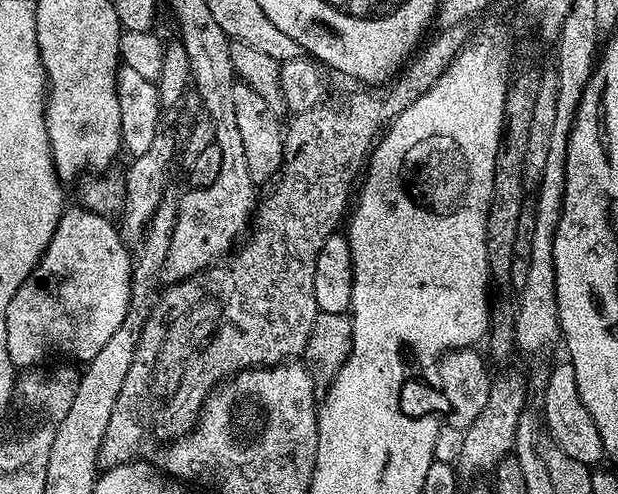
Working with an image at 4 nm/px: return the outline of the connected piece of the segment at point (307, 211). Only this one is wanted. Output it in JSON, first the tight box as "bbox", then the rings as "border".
{"bbox":[97,23,469,466],"border":[[[462,23],[441,29],[433,45],[426,44],[398,72],[395,79],[382,87],[358,88],[358,93],[351,94],[342,103],[341,109],[322,103],[311,111],[292,114],[293,122],[287,125],[283,133],[285,157],[281,160],[279,176],[269,197],[263,198],[262,201],[260,198],[251,221],[253,241],[247,242],[245,246],[242,244],[236,252],[226,256],[223,263],[211,265],[200,273],[183,278],[182,281],[172,282],[168,286],[169,290],[152,302],[145,326],[139,335],[139,343],[133,352],[131,367],[127,367],[127,379],[123,379],[115,411],[111,411],[107,435],[103,435],[103,443],[97,456],[102,466],[122,465],[134,460],[140,454],[137,452],[148,443],[149,433],[155,440],[161,441],[160,443],[168,443],[190,433],[197,423],[197,418],[201,416],[201,407],[210,393],[233,374],[243,369],[277,367],[304,354],[311,327],[318,315],[314,276],[320,248],[332,233],[338,232],[337,224],[340,223],[341,216],[342,221],[346,216],[355,182],[366,168],[367,158],[375,142],[382,136],[383,130],[404,109],[411,107],[411,103],[415,103],[419,95],[431,91],[439,75],[443,75],[443,71],[451,67],[454,59],[469,44],[469,27],[468,24]]]}

